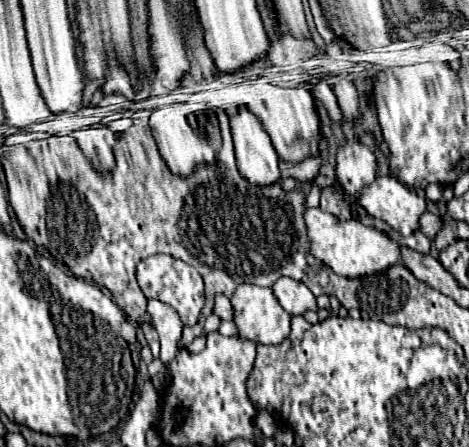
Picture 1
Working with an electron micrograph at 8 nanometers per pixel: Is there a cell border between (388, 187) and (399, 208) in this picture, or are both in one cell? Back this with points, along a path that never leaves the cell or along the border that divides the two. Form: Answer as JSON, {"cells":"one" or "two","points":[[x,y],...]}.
{"cells":"one","points":[[396,191],[395,208]]}

